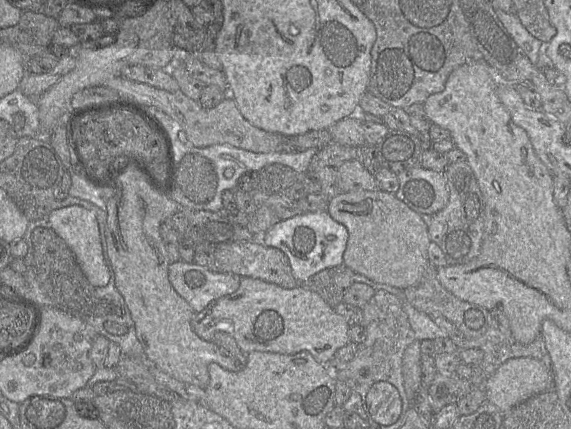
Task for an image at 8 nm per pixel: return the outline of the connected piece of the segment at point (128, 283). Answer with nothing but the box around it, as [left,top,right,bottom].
[105,166,247,389]

